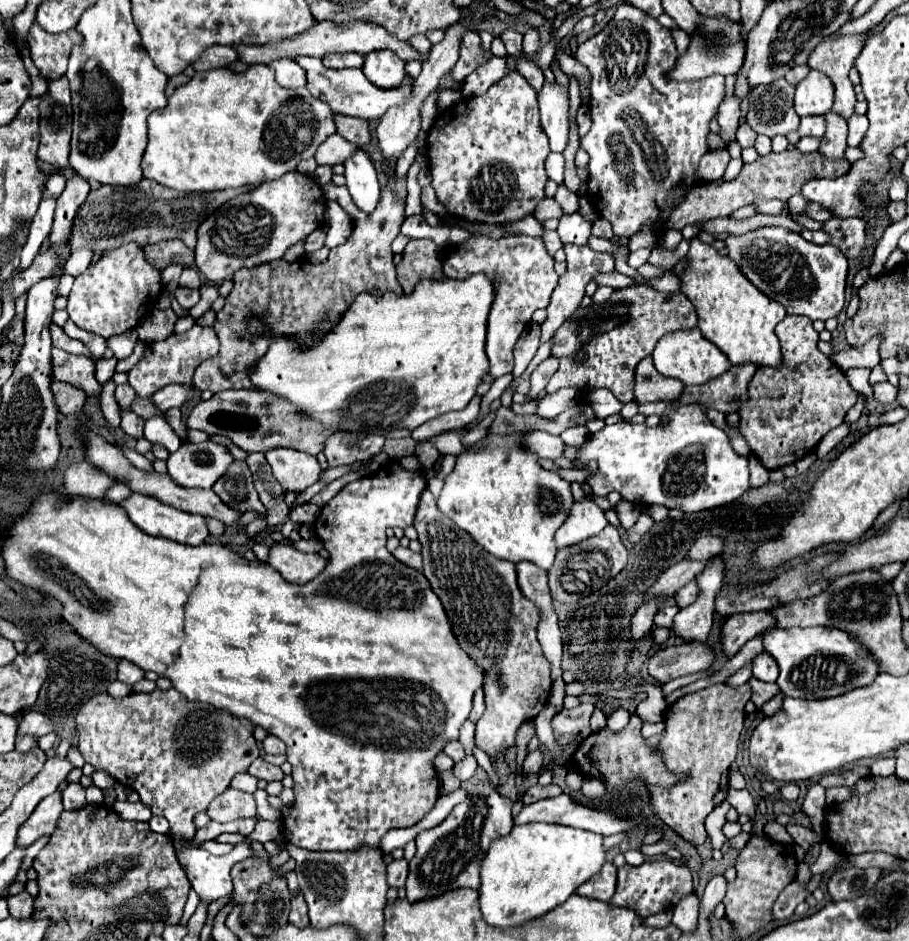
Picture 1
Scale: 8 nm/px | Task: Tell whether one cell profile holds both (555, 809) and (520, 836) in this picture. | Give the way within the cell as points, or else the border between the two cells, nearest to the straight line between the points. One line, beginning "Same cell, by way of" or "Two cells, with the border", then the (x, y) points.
Two cells, with the border (514, 826), (526, 825), (527, 823), (543, 822), (584, 829), (585, 831), (592, 832), (592, 834), (599, 834), (604, 836)

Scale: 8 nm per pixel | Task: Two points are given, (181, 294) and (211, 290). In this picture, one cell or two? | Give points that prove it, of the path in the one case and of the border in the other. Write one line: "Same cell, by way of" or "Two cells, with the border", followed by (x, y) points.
Two cells, with the border (188, 310), (191, 310), (200, 301), (199, 289)

